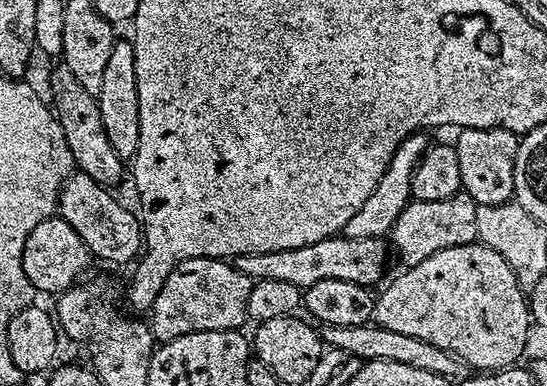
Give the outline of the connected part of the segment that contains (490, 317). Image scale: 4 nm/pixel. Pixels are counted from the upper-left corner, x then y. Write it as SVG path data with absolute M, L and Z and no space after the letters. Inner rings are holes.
M474 242L467 246L451 246L447 250L439 250L439 254L431 254L431 258L419 262L419 266L405 268L402 273L402 276L395 277L382 290L381 297L380 294L376 297L372 319L380 324L382 328L395 330L398 334L411 334L411 338L419 338L423 342L431 342L431 346L439 346L443 350L452 352L468 367L470 364L473 370L500 370L516 365L520 361L517 359L522 359L525 343L529 341L529 329L531 327L529 302L526 293L522 292L519 282L511 270L511 266L507 266L507 262L499 254L495 254L495 250L491 250L486 244L480 242Z

